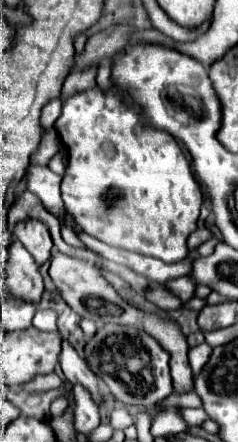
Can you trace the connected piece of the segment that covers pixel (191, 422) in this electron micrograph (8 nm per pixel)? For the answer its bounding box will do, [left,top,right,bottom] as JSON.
[180,408,208,426]

